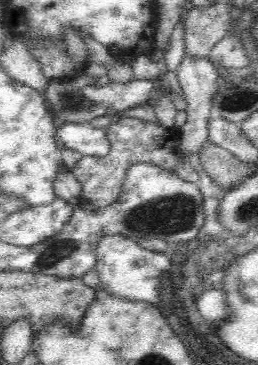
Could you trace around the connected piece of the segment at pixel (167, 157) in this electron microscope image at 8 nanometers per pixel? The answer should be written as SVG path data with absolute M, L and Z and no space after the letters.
M119 117L104 128L111 149L106 157L82 156L70 167L71 174L80 186L80 197L84 205L81 210L96 210L118 199L126 168L134 162L148 161L175 170L175 153L179 145L179 132L168 130L162 124L146 122L139 118Z

